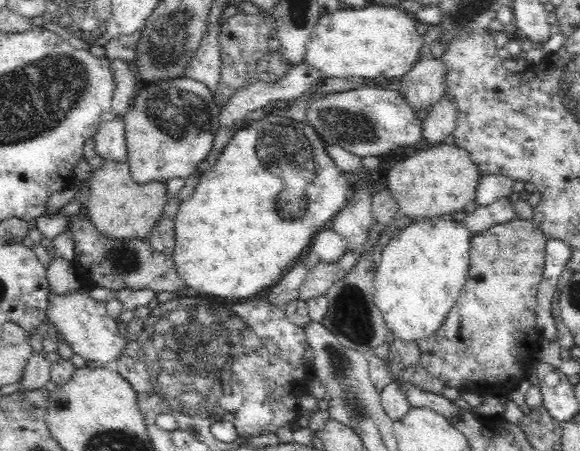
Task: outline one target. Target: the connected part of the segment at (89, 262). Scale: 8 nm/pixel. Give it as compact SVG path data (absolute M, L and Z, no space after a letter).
M77 220L71 224L71 238L75 241L77 260L81 268L89 274L96 287L113 291L131 288L132 290L149 289L153 293L171 292L184 296L189 287L185 286L172 261L172 254L155 252L146 242L146 239L128 241L111 240L103 237L101 232L90 223L90 220Z

